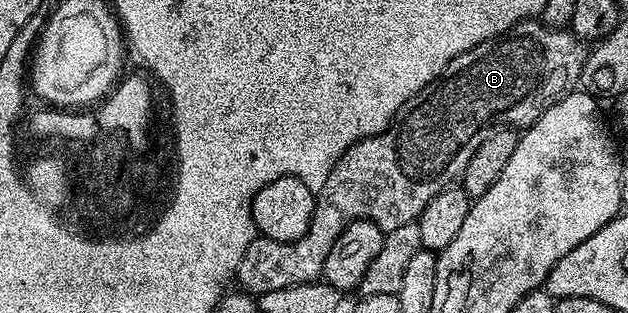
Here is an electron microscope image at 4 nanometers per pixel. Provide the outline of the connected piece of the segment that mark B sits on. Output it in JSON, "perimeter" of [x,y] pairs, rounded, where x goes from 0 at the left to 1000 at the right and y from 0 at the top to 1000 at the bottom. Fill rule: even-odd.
{"perimeter":[[[847,61],[833,67],[826,80],[818,80],[809,105],[799,105],[796,118],[787,118],[785,128],[766,137],[760,150],[753,150],[747,163],[723,182],[705,220],[705,233],[699,249],[689,265],[683,265],[662,310],[654,310],[642,332],[640,348],[635,351],[632,393],[611,412],[608,425],[562,457],[553,473],[553,489],[543,495],[543,508],[533,524],[530,546],[524,546],[524,572],[518,572],[516,604],[508,607],[503,626],[494,738],[471,770],[436,770],[412,751],[408,754],[403,776],[396,776],[396,789],[381,843],[377,898],[387,907],[382,914],[392,933],[411,942],[435,930],[441,917],[467,917],[479,904],[510,895],[514,879],[514,856],[518,853],[518,827],[524,827],[524,802],[530,789],[530,776],[537,776],[537,751],[543,751],[543,738],[549,738],[549,725],[564,706],[591,706],[596,719],[602,719],[611,744],[626,738],[626,725],[639,725],[653,706],[666,709],[667,693],[677,674],[677,661],[683,661],[688,636],[704,604],[720,601],[736,569],[740,534],[747,534],[747,508],[753,508],[753,482],[760,482],[760,470],[766,470],[766,457],[772,457],[772,444],[779,444],[779,431],[785,431],[790,412],[825,412],[828,419],[838,412],[839,403],[847,399],[868,355],[874,355],[874,342],[881,342],[895,310],[903,307],[904,297],[911,294],[922,272],[922,243],[936,173],[936,160],[933,153],[928,157],[928,144],[930,134],[903,93],[877,93],[873,80],[866,80],[863,64]]]}

